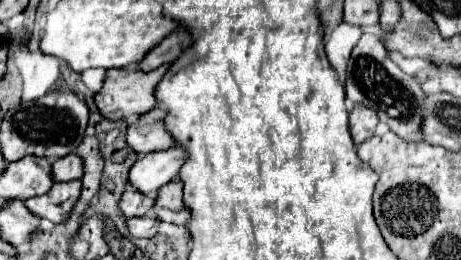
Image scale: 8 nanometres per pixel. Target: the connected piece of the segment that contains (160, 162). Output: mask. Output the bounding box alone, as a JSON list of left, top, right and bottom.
[130,146,186,192]

